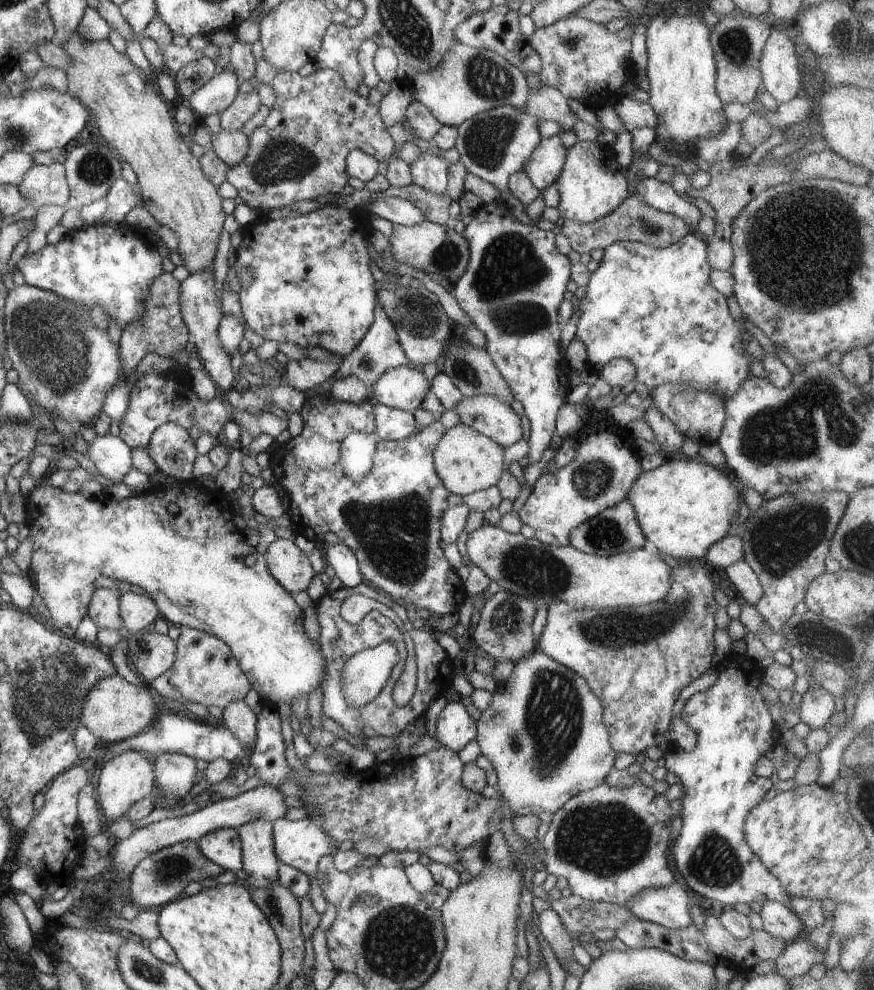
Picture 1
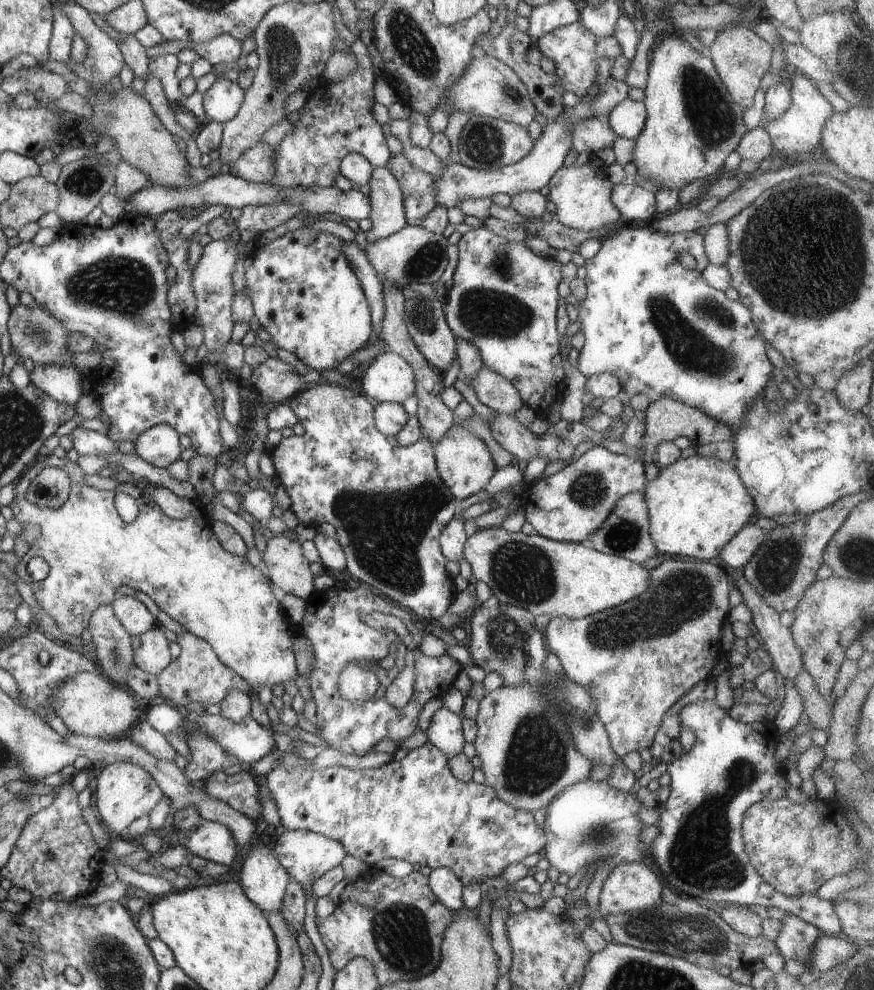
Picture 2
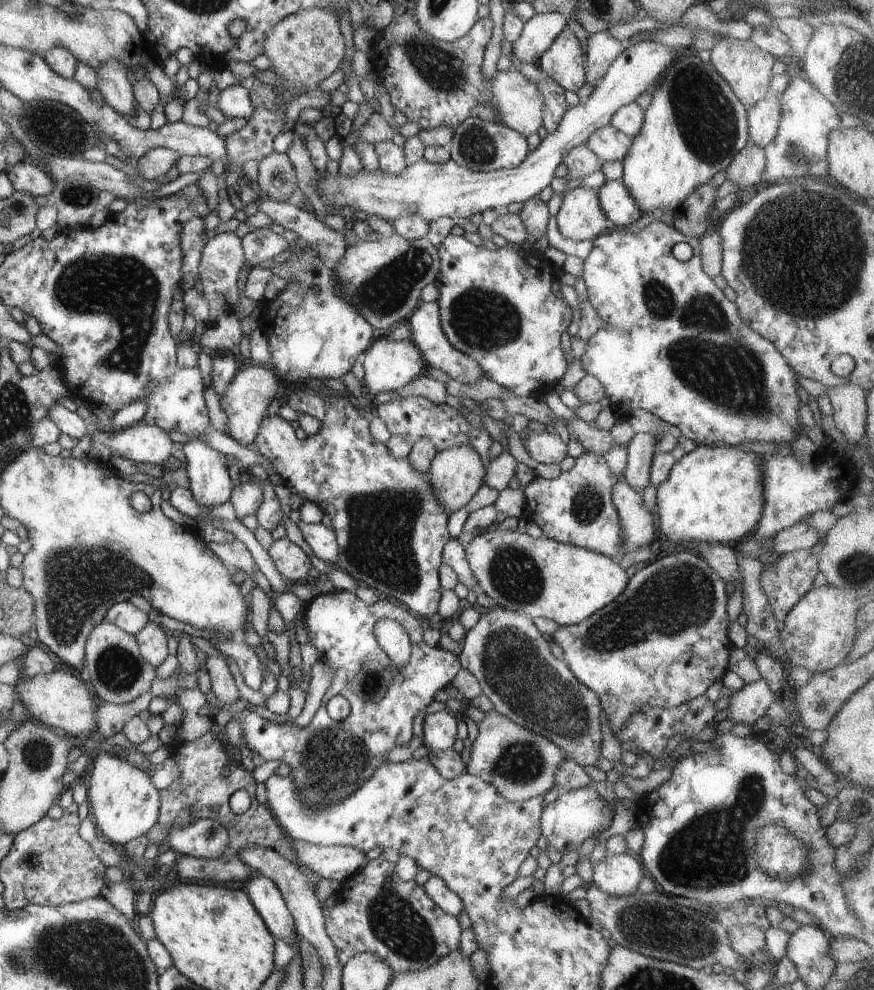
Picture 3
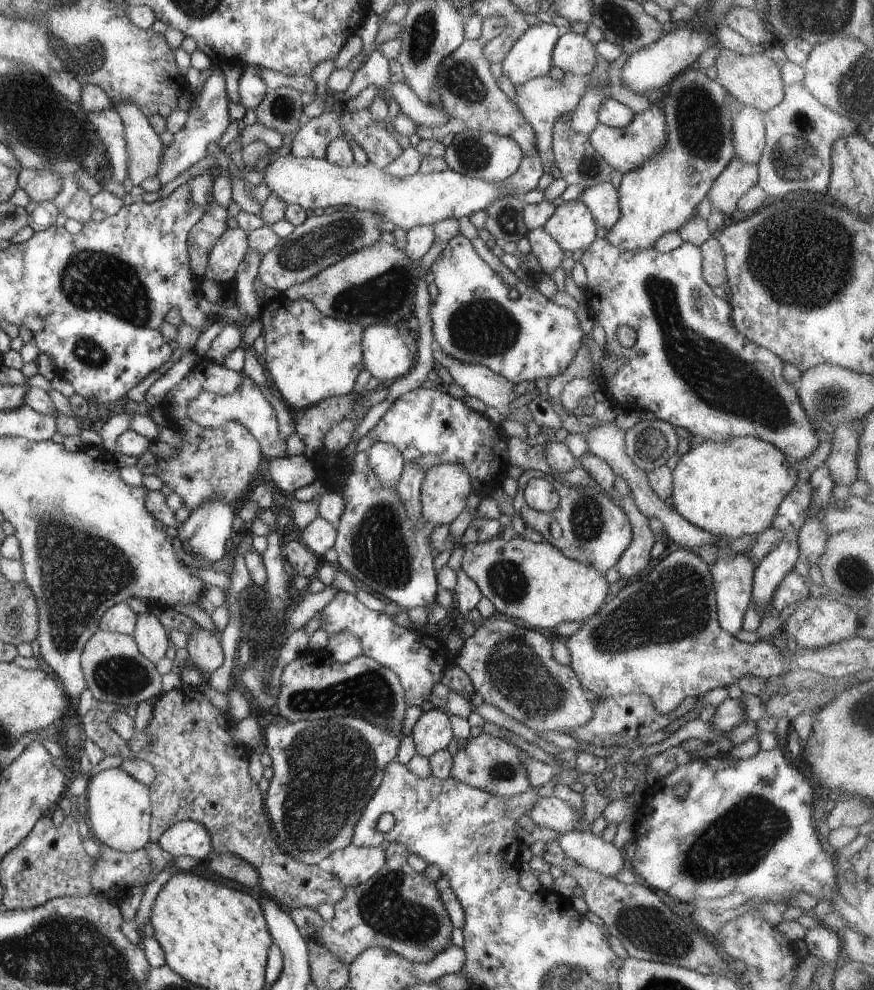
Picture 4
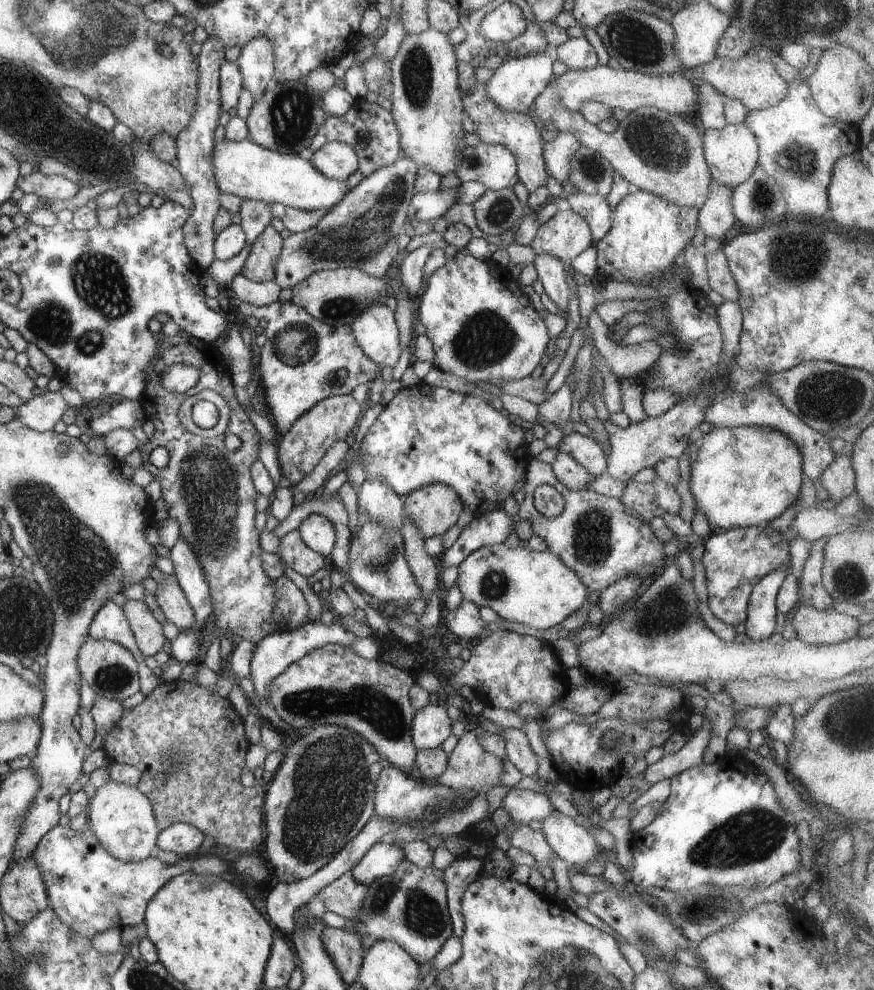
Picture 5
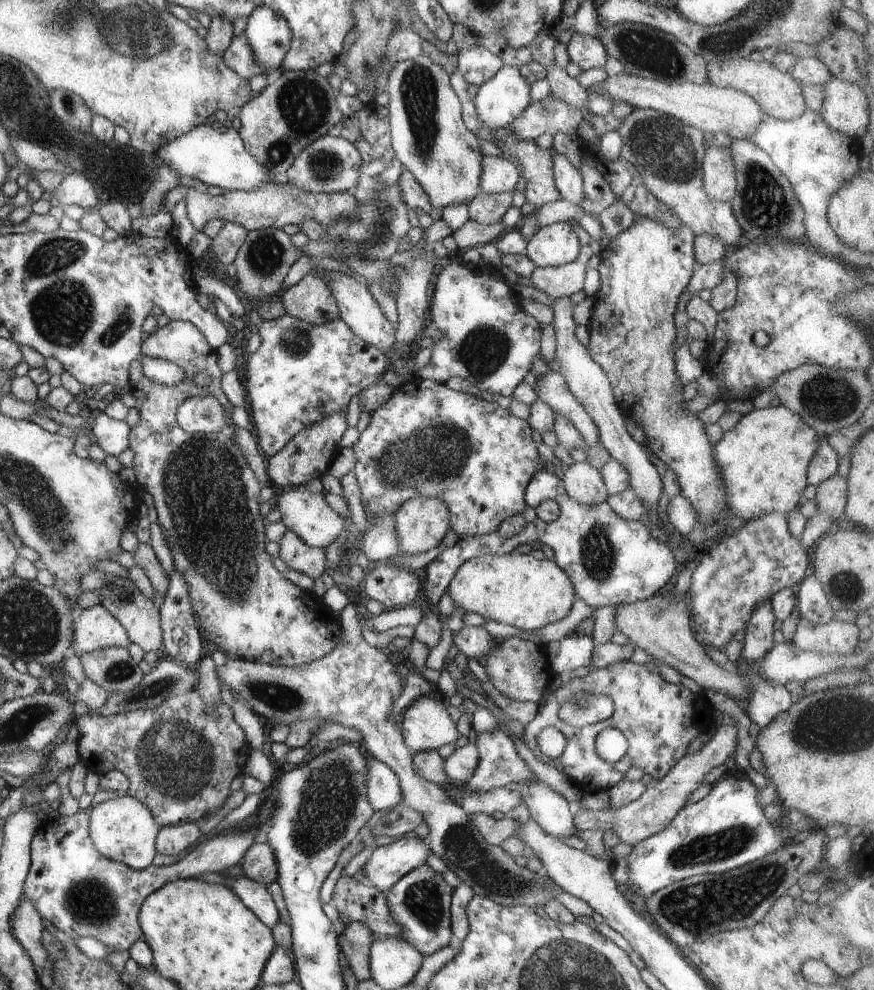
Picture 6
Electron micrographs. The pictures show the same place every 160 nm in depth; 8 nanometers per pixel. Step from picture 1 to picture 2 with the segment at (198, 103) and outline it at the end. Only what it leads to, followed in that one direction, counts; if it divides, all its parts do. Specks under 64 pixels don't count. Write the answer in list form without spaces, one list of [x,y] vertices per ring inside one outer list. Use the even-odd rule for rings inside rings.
[[[216,79],[203,94],[203,108],[213,121],[221,123],[232,120],[243,103],[244,89],[228,79]]]

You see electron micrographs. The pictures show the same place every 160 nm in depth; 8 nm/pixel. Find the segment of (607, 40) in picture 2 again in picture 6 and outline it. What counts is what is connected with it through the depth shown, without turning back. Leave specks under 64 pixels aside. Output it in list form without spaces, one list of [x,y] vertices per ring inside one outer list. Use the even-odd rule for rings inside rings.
[[[574,32],[566,48],[570,60],[580,65],[584,71],[589,68],[604,68],[606,64],[608,54],[598,36]]]

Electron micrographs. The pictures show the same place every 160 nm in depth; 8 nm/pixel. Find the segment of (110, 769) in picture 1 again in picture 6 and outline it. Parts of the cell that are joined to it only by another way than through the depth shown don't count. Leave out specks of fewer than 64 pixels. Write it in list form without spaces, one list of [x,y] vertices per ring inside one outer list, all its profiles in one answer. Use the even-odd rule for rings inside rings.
[[[120,794],[120,798],[106,800],[90,807],[89,813],[89,835],[101,855],[134,870],[142,870],[152,865],[157,852],[155,840],[161,828],[147,806],[130,795]]]

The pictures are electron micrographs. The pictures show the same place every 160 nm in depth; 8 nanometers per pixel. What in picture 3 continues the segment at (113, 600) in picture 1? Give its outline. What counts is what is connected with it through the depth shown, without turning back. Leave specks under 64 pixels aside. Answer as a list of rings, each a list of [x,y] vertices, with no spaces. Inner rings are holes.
[[[103,620],[92,629],[85,644],[85,660],[90,688],[99,701],[115,705],[132,702],[151,690],[157,677],[155,668],[144,660],[135,635],[124,632],[116,625]]]

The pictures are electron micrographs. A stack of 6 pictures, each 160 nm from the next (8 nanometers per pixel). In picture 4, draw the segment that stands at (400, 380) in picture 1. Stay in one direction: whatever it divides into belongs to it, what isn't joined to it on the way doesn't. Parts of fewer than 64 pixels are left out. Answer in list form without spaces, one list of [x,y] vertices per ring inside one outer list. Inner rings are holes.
[[[374,324],[366,327],[362,340],[365,369],[389,385],[406,376],[417,363],[417,353],[410,352],[406,337],[397,325]]]

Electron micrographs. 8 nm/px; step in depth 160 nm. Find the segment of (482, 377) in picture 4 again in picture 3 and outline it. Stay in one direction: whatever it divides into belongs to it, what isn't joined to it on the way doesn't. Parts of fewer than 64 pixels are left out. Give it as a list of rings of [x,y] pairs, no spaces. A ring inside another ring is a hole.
[[[438,301],[422,302],[418,305],[413,313],[408,317],[408,323],[411,328],[412,342],[419,348],[424,360],[432,367],[440,368],[446,372],[451,379],[457,380],[464,384],[475,383],[478,379],[486,377],[481,366],[471,356],[460,352],[452,346],[452,343],[446,338],[442,330],[440,309]]]

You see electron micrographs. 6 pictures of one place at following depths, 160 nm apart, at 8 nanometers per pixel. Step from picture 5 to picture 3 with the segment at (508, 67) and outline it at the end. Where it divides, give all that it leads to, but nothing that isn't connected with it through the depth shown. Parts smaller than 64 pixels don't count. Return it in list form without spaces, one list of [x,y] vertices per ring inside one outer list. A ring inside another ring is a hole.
[[[536,13],[525,22],[518,39],[513,43],[513,57],[521,63],[536,63],[541,59],[554,39],[567,25],[562,13]]]

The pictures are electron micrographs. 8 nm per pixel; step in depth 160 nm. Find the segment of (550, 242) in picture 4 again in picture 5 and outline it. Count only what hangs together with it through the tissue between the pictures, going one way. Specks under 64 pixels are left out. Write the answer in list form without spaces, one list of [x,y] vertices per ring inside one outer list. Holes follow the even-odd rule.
[[[536,254],[534,266],[538,272],[539,281],[544,286],[544,293],[560,308],[568,309],[571,291],[566,282],[564,262],[552,256],[552,254]]]

